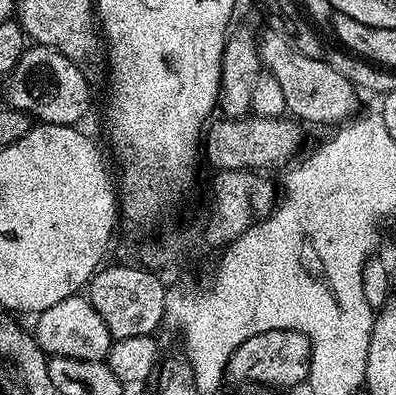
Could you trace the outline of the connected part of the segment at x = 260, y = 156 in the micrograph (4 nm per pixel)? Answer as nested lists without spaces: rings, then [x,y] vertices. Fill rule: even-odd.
[[[250,114],[245,118],[216,120],[204,132],[204,160],[205,163],[207,160],[214,170],[270,170],[266,168],[278,167],[281,169],[299,155],[298,147],[302,144],[302,132],[293,119]]]

